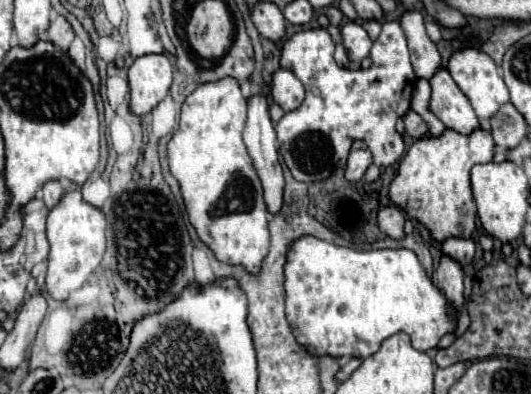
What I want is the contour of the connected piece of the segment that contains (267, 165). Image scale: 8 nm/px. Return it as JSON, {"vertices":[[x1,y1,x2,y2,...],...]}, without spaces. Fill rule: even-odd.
{"vertices":[[257,93,249,99,249,113,247,113,247,123,243,131,243,141,247,145,247,151,255,163,255,171,259,171,259,179,263,183,265,191,265,203,271,213,277,213,283,205,283,169,279,163,279,151,277,151,277,137,275,137,275,127,269,117,269,95,267,93]]}

